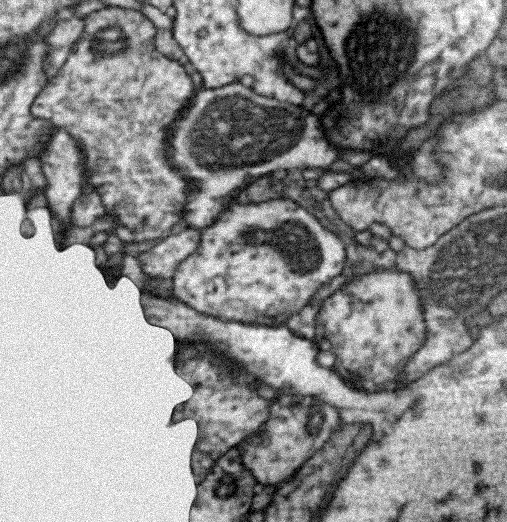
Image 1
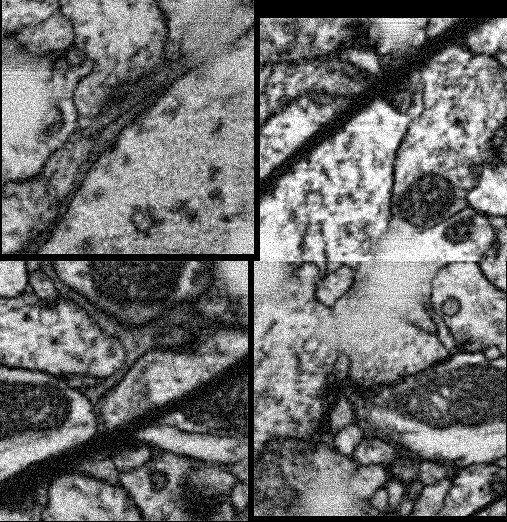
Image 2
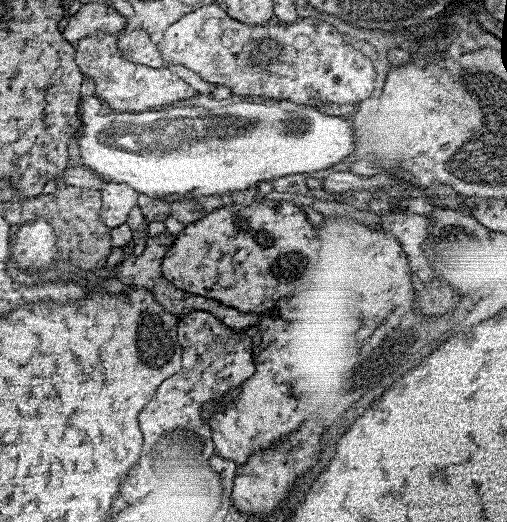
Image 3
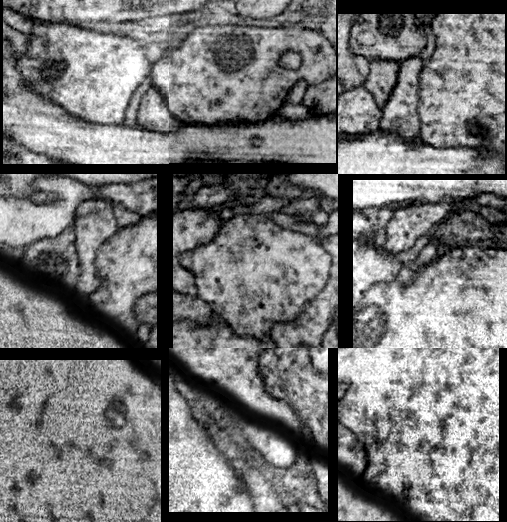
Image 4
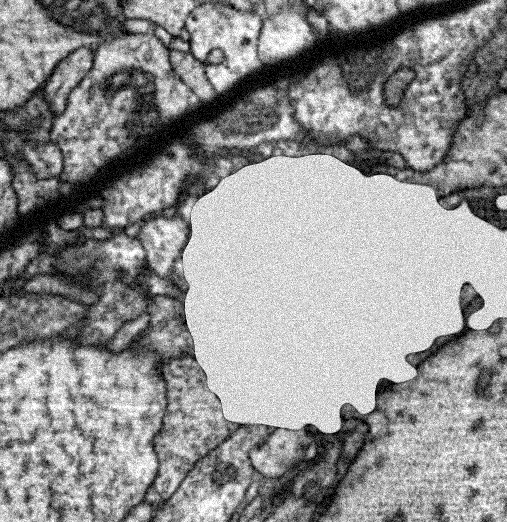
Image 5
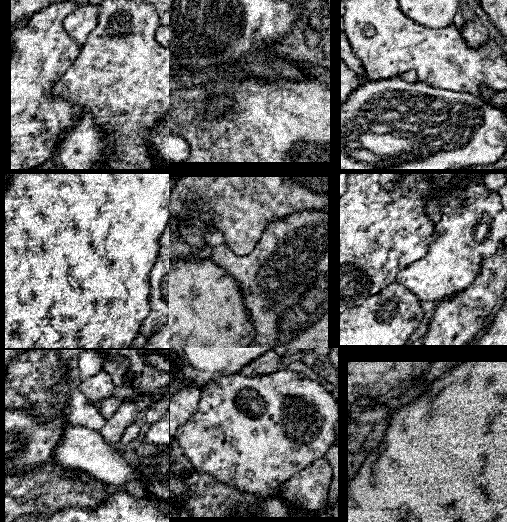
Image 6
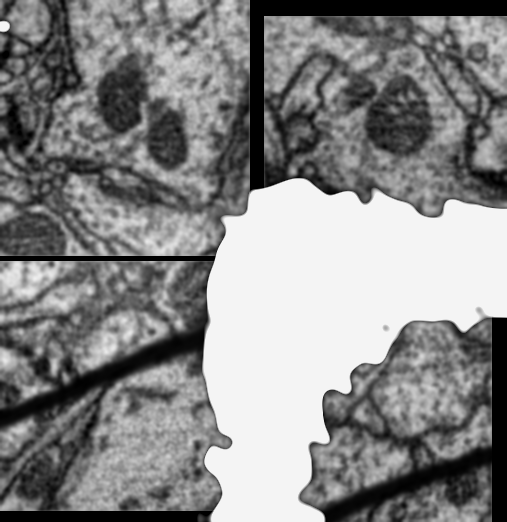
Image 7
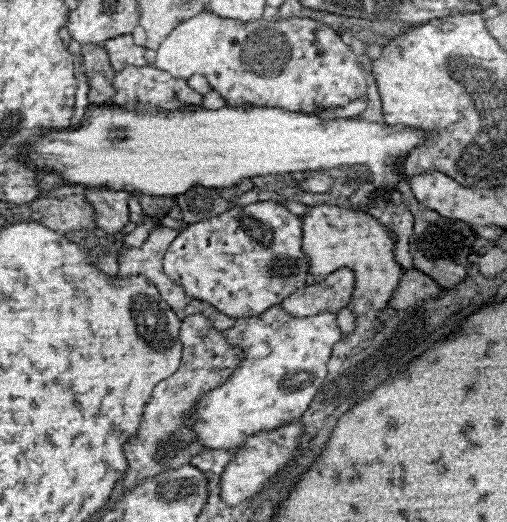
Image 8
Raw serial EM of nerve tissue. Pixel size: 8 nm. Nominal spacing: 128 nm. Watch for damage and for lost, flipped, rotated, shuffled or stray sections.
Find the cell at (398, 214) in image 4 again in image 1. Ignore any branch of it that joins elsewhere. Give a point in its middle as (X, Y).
(88, 209)

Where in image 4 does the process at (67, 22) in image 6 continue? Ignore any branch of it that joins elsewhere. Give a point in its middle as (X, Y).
(387, 29)

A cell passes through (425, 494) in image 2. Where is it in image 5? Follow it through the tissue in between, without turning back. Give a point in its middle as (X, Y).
(163, 240)

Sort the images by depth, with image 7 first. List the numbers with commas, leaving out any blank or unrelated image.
7, 5, 1, 6, 2, 3, 8, 4

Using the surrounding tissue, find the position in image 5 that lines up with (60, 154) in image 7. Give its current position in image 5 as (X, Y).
(305, 135)

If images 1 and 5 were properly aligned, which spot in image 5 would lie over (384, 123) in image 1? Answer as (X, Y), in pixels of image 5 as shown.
(371, 98)

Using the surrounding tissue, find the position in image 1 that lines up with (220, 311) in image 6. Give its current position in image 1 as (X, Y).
(400, 308)

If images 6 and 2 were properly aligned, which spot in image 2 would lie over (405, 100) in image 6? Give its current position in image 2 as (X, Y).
(494, 371)

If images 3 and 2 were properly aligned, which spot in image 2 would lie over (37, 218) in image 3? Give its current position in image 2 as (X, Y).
(301, 489)

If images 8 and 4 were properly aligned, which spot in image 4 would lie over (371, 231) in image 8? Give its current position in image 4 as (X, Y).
(111, 253)

